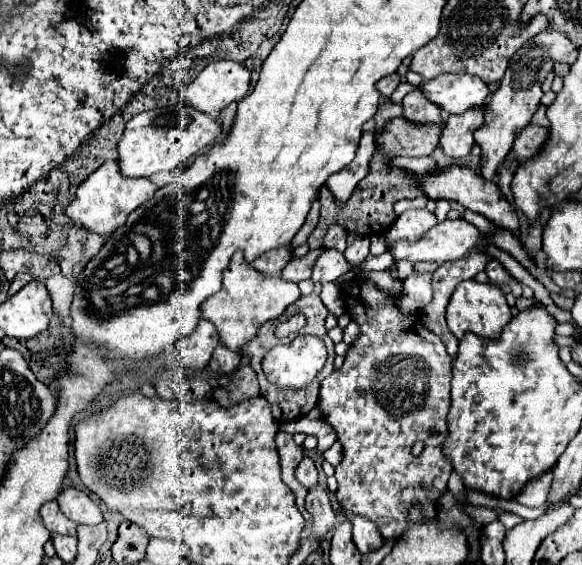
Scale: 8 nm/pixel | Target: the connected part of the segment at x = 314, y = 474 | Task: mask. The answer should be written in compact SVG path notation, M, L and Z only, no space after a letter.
M304 457L300 463L298 463L298 467L296 467L296 479L308 489L308 487L312 487L312 485L316 485L316 481L318 481L318 471L316 471L316 465L314 465L314 461L310 459L310 457Z

